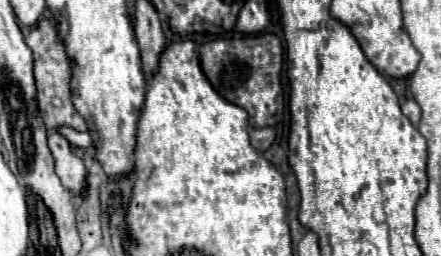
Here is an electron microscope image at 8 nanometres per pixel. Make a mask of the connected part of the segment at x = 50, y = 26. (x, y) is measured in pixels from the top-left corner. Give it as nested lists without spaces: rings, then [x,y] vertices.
[[[50,19],[38,21],[30,35],[28,35],[28,47],[34,53],[34,77],[38,87],[38,111],[46,123],[48,129],[68,125],[76,131],[88,131],[86,121],[80,117],[80,113],[74,109],[70,99],[70,59],[62,47],[62,41],[58,39],[58,29]]]

